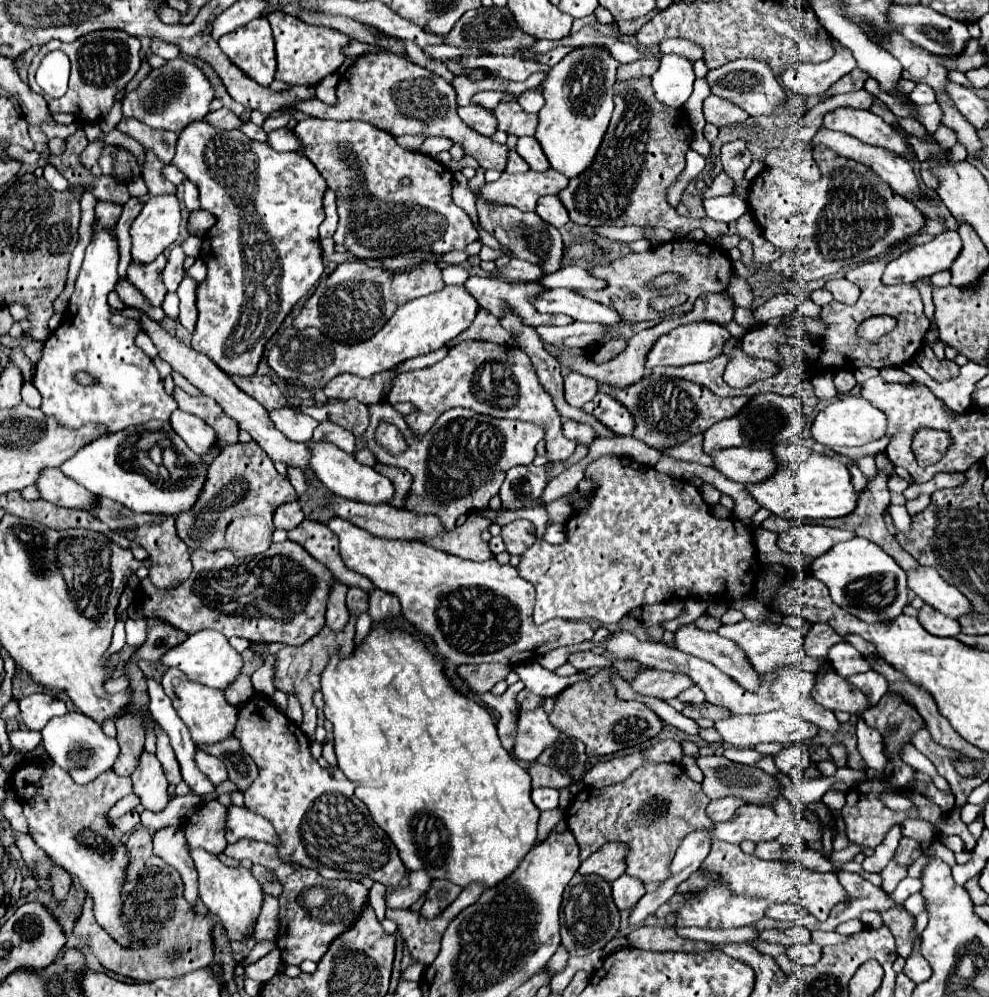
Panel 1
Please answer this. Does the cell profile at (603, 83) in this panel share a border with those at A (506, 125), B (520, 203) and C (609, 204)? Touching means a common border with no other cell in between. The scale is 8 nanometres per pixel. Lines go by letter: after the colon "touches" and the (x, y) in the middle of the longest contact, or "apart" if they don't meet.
A: touches (537, 124)
B: touches (560, 172)
C: touches (603, 135)

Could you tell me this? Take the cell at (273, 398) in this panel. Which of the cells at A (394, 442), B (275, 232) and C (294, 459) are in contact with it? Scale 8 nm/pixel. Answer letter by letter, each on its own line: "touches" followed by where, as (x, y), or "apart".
A: apart
B: touches (243, 376)
C: touches (249, 395)

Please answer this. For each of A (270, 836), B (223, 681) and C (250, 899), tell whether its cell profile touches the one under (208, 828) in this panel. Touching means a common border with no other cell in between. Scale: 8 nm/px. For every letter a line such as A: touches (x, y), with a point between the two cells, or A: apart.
A: touches (226, 826)
B: apart
C: touches (205, 850)

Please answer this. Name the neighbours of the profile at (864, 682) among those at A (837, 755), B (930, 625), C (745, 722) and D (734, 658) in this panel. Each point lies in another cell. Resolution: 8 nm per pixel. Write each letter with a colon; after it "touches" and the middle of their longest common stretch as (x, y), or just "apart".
A: apart
B: apart
C: apart
D: apart

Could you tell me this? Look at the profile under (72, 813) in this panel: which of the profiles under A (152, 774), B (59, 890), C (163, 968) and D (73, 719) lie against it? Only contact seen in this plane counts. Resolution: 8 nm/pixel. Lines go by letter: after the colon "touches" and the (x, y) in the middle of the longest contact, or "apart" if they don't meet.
A: touches (131, 784)
B: touches (64, 870)
C: touches (122, 908)
D: touches (73, 779)

